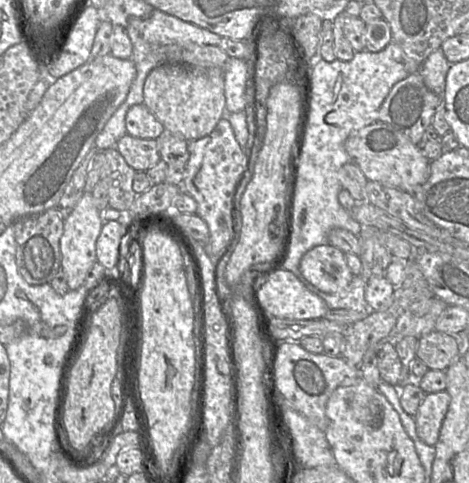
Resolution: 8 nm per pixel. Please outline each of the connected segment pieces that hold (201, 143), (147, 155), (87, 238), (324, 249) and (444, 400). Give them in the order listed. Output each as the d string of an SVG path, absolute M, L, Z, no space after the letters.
M223 117L214 130L201 139L188 142L189 160L185 165L185 176L181 191L185 191L197 202L196 214L209 228L210 238L204 246L206 253L217 257L228 243L232 232L232 194L242 174L247 156L237 142L232 126Z
M126 134L115 148L136 172L146 172L161 160L157 139L140 139Z
M84 192L72 212L64 219L64 230L60 239L61 269L66 275L69 290L76 290L83 285L88 271L97 261L96 241L103 223L101 212L95 206L92 192Z
M329 244L307 251L300 260L299 270L308 282L327 294L342 291L354 277L345 254Z
M446 391L426 394L414 420L419 438L429 446L435 446L443 420L448 411L450 396Z

